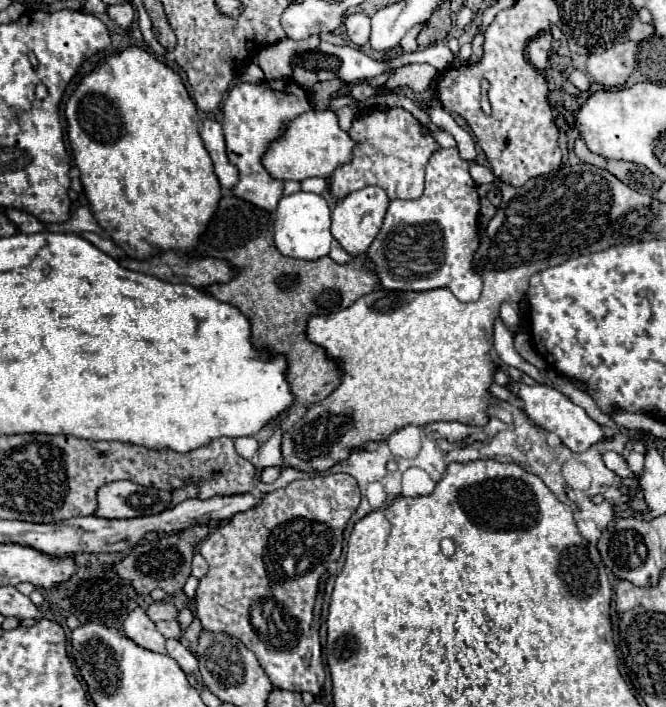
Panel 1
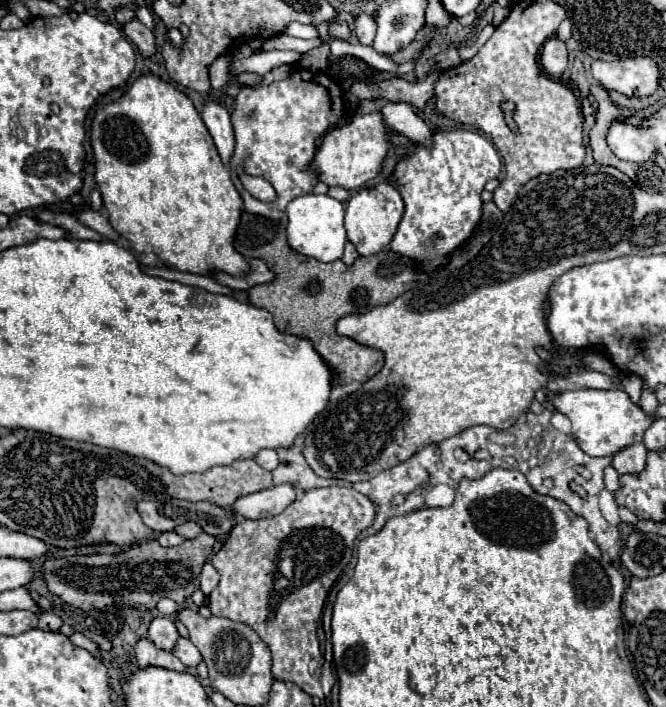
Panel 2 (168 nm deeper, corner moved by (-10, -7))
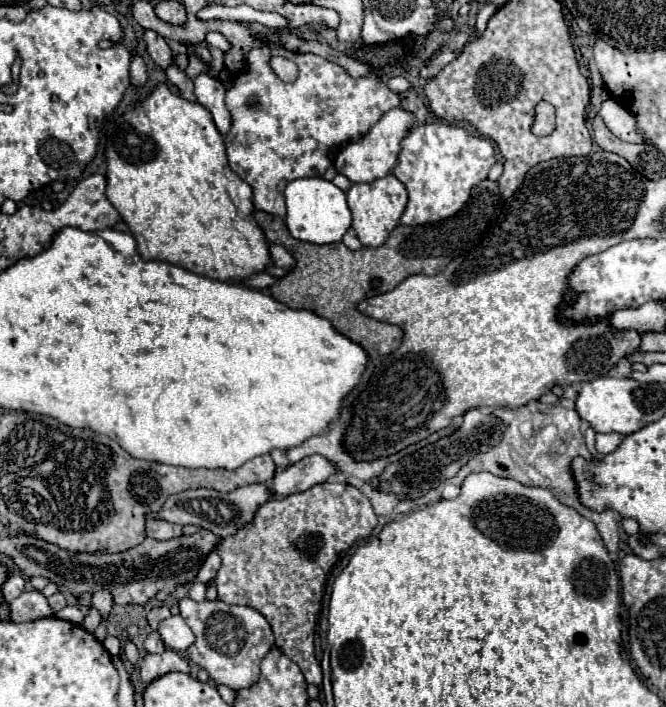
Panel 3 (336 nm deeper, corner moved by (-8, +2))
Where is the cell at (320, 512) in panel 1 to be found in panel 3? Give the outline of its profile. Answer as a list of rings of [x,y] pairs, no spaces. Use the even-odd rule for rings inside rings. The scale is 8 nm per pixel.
[[[324,482],[312,486],[306,492],[270,500],[264,506],[260,506],[252,524],[244,526],[238,534],[220,540],[220,544],[216,546],[216,552],[222,558],[222,566],[214,580],[218,588],[218,600],[226,604],[252,606],[258,612],[262,612],[272,626],[276,646],[300,666],[308,684],[320,686],[322,668],[314,656],[314,628],[322,604],[326,576],[334,566],[334,562],[338,560],[338,554],[348,550],[356,540],[368,538],[376,528],[376,524],[378,518],[372,510],[370,500],[350,484]]]

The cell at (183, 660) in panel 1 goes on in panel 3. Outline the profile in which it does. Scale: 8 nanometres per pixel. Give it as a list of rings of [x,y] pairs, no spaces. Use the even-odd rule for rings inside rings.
[[[170,616],[158,624],[158,634],[170,650],[188,650],[194,644],[194,634],[180,616]]]

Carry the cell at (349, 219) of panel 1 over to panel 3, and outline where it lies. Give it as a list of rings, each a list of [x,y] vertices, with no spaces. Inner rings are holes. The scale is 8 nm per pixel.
[[[388,174],[380,180],[374,182],[366,182],[366,184],[352,184],[352,188],[346,192],[348,196],[348,206],[352,210],[352,228],[356,230],[360,242],[364,246],[380,246],[388,240],[390,232],[398,226],[400,216],[406,208],[408,202],[408,194],[404,184],[394,176]]]

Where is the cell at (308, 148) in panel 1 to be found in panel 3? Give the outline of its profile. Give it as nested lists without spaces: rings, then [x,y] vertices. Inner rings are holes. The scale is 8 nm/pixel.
[[[394,108],[382,116],[382,120],[362,138],[348,142],[336,156],[336,170],[344,174],[350,182],[374,182],[388,176],[398,164],[400,142],[408,136],[410,128],[416,124],[416,116],[404,108]]]

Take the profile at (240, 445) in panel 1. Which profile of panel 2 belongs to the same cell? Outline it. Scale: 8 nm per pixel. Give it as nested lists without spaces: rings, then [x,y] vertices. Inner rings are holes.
[[[262,449],[262,451],[254,457],[254,461],[256,461],[260,467],[268,469],[268,471],[274,471],[274,469],[278,467],[278,455],[276,455],[274,449]]]

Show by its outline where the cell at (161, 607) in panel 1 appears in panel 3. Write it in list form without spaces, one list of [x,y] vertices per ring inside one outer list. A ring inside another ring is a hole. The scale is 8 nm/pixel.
[[[182,598],[178,602],[180,616],[196,634],[196,642],[188,648],[188,658],[196,666],[204,668],[216,684],[224,684],[232,690],[242,690],[258,682],[260,660],[274,646],[270,644],[272,628],[268,620],[250,606],[232,606],[222,600],[194,602],[192,598]]]

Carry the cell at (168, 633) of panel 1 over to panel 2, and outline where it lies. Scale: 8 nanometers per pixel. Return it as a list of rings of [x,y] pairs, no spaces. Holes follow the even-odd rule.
[[[158,617],[150,623],[150,629],[148,629],[148,639],[160,647],[160,649],[166,649],[166,651],[172,651],[176,641],[180,639],[178,635],[178,629],[174,625],[172,619],[168,617]]]

